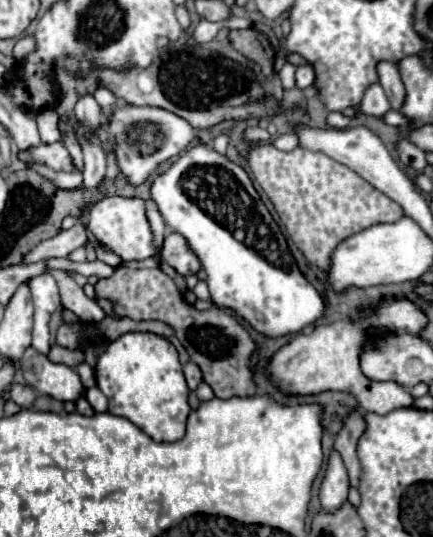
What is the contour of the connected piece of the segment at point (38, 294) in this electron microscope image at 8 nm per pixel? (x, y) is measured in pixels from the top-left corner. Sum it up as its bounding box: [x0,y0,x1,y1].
[27,273,61,355]

